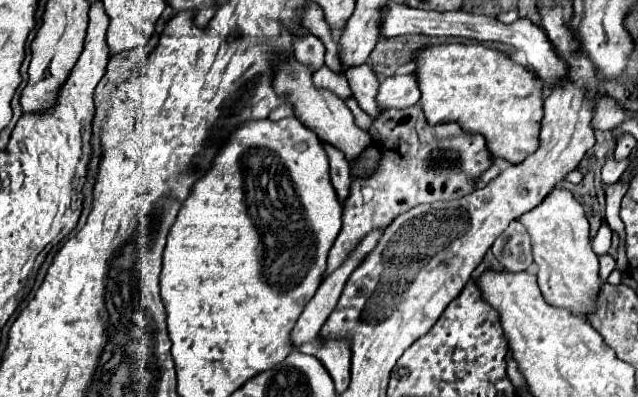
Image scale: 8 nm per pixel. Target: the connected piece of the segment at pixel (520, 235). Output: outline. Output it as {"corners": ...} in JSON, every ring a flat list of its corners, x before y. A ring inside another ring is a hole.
{"corners":[[514,219,512,225,508,225,508,229,498,235,492,245,492,253,508,271,514,273,524,271,534,263,530,235,518,219]]}

